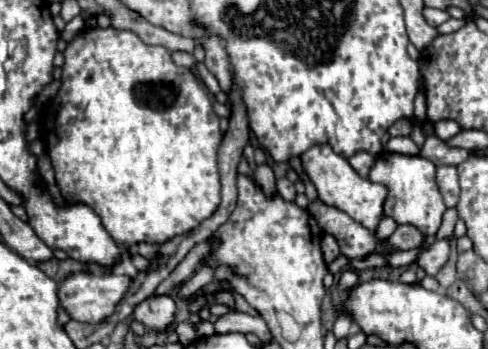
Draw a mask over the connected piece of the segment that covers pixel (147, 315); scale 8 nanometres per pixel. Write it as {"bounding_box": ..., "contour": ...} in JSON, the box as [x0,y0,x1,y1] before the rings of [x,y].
{"bounding_box":[134,296,176,332],"contour":[[[150,296],[134,308],[134,318],[156,332],[166,332],[174,324],[174,316],[176,304],[170,296]]]}

